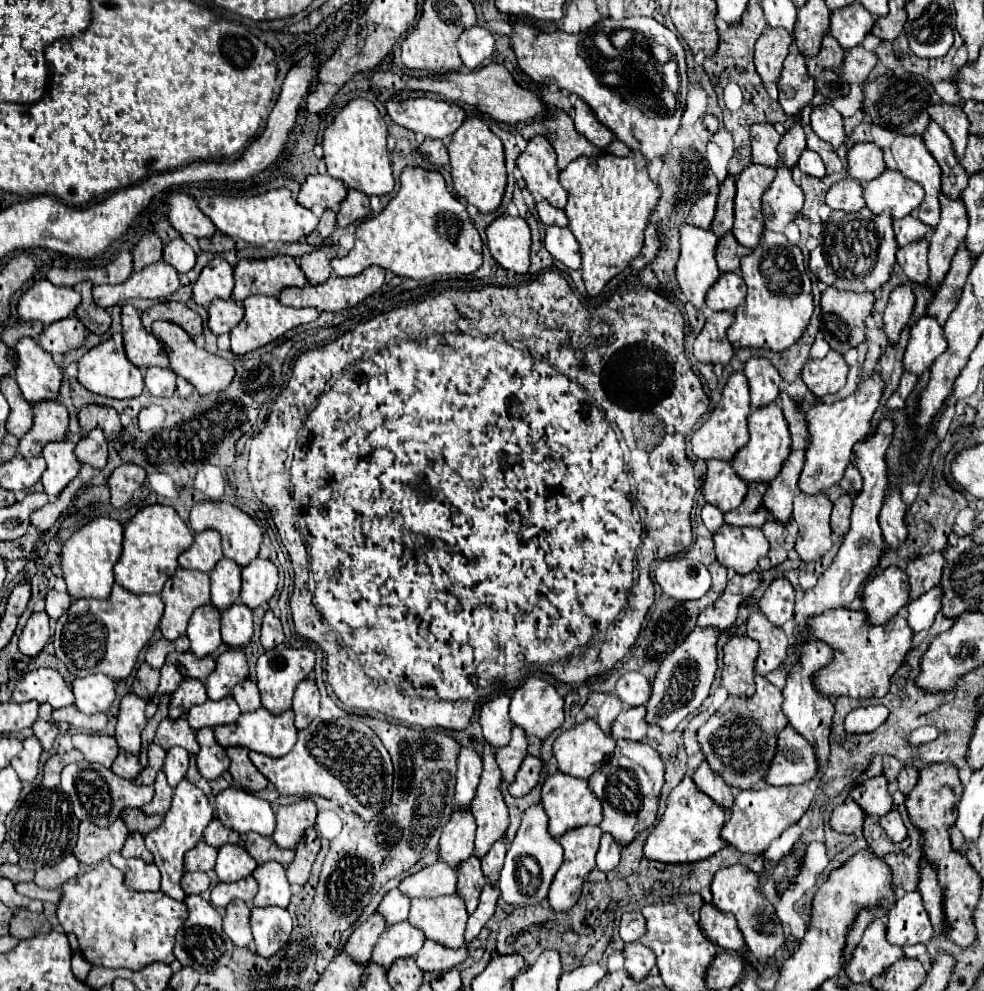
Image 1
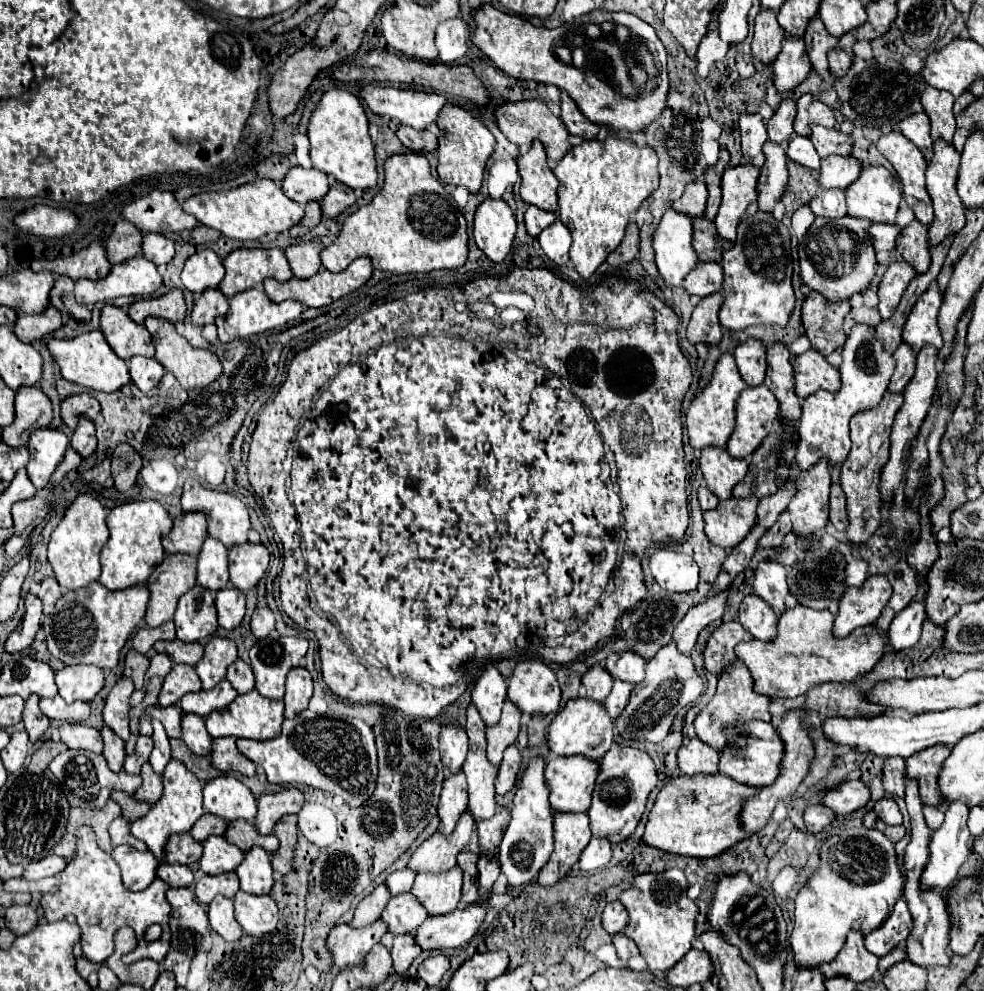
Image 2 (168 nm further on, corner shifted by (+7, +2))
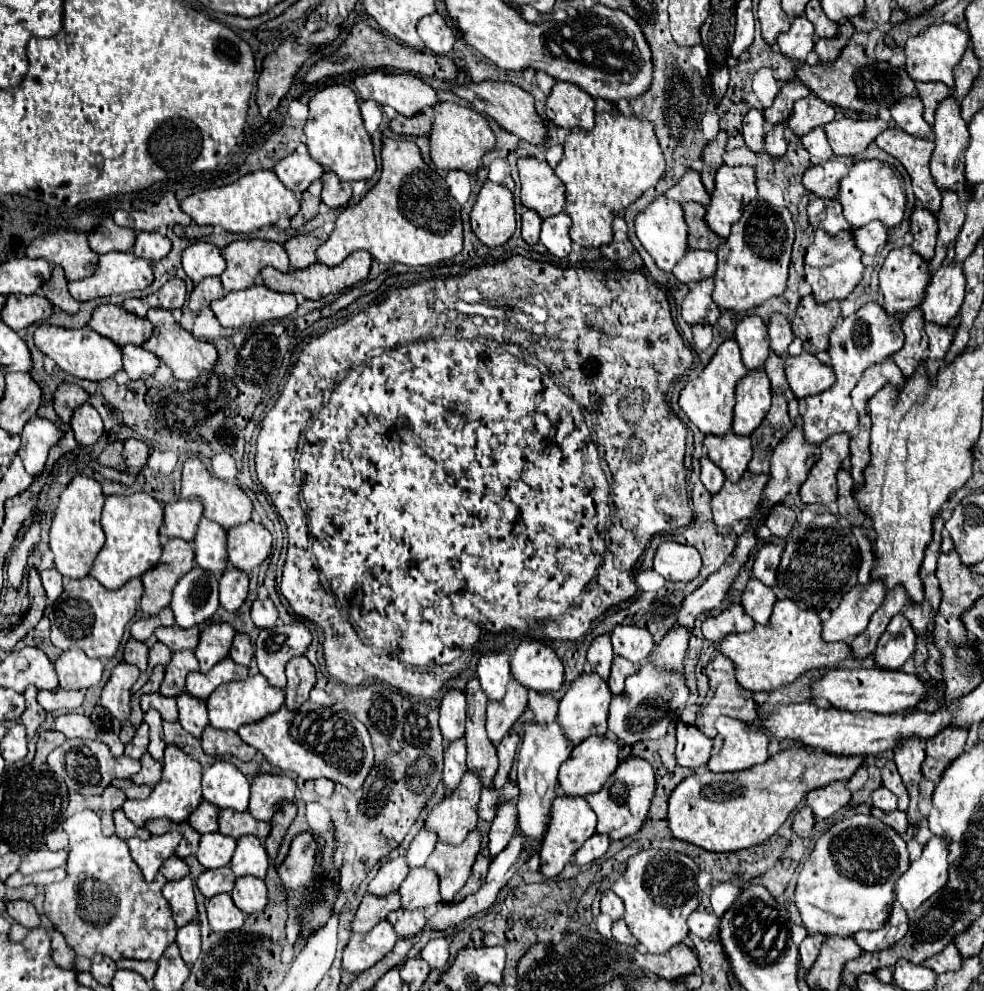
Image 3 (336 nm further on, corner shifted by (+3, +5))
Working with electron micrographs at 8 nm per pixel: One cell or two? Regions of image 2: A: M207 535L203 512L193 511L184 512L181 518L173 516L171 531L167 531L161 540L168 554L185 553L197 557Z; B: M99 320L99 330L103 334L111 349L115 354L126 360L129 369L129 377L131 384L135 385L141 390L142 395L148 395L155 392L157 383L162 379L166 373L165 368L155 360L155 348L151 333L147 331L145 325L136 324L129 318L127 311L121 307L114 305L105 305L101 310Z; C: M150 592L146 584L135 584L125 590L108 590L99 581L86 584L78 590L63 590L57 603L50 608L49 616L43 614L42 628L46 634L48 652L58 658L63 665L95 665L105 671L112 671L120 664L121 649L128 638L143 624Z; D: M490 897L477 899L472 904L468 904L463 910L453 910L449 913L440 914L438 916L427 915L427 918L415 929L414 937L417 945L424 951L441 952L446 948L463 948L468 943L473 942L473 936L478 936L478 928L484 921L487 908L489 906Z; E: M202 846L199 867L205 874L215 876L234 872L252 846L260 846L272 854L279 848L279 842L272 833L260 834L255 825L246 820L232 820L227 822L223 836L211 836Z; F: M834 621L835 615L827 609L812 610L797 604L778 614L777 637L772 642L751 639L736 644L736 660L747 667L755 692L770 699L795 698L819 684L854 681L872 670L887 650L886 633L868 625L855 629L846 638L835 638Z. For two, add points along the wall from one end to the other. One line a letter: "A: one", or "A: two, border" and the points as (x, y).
A: one
B: two, border (153, 357), (137, 354), (132, 355), (126, 361)
C: one
D: one
E: two, border (222, 838), (234, 843), (244, 852)
F: one

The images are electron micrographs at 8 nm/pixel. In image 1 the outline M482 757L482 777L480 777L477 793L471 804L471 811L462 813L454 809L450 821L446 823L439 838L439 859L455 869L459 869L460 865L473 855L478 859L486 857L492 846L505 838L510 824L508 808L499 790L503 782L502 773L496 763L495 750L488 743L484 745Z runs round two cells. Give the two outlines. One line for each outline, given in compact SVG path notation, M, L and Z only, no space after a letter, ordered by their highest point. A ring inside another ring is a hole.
M485 743L484 745L482 757L482 777L480 777L477 793L471 804L471 814L475 820L475 825L477 826L473 855L478 859L486 857L488 851L492 849L492 846L495 846L497 842L505 838L506 830L508 830L510 824L508 808L504 803L502 794L499 790L500 784L503 782L502 773L499 770L498 763L496 763L495 750L491 748L488 743Z
M454 809L439 838L439 859L446 862L447 866L459 869L461 864L473 856L476 830L471 811L462 813Z

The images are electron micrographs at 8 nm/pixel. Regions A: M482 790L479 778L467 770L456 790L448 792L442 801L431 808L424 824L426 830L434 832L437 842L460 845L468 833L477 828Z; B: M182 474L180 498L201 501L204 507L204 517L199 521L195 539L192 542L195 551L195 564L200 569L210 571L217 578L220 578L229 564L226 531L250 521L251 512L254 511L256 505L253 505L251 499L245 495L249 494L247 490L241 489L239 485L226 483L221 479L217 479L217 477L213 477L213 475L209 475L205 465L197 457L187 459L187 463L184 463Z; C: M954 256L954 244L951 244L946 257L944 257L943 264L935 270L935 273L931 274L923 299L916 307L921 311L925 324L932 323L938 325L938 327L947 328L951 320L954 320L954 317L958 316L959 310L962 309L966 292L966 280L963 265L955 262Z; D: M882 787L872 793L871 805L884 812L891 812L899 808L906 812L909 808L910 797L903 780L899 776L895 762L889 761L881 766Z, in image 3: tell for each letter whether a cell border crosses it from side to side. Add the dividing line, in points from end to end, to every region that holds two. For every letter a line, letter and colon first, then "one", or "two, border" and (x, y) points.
A: one
B: two, border (204, 517), (213, 520), (225, 531)
C: one
D: two, border (882, 786), (888, 788), (897, 797), (898, 807)

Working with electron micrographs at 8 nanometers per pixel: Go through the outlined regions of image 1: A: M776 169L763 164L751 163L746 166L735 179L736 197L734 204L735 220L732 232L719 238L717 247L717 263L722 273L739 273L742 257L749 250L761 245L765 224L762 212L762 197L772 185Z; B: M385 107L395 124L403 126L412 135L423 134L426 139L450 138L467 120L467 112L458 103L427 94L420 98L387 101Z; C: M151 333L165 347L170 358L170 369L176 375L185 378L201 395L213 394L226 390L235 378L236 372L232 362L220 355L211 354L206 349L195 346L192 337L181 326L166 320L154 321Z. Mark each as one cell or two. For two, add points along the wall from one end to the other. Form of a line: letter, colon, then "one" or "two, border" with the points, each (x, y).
A: two, border (731, 232), (735, 239), (748, 251)
B: one
C: one

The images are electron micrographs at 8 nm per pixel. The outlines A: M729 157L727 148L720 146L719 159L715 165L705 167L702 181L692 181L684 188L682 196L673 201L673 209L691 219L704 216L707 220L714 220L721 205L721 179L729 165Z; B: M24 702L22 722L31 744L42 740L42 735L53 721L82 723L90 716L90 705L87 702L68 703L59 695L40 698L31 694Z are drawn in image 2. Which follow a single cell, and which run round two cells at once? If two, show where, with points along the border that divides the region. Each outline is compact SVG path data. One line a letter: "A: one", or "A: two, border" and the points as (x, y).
A: two, border (703, 180), (707, 191), (704, 215)
B: two, border (40, 698), (38, 700), (38, 708), (51, 721)

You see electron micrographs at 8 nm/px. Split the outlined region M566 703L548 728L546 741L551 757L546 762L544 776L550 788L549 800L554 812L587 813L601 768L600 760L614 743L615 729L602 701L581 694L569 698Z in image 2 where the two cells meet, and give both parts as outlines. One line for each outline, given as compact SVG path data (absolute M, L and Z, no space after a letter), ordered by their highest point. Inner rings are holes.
M583 694L569 698L566 703L553 718L546 735L551 756L582 755L601 760L612 747L615 734L613 719L610 718L604 703Z
M551 756L546 762L544 776L550 788L549 800L554 812L587 813L592 804L593 789L600 772L600 760L588 756Z

